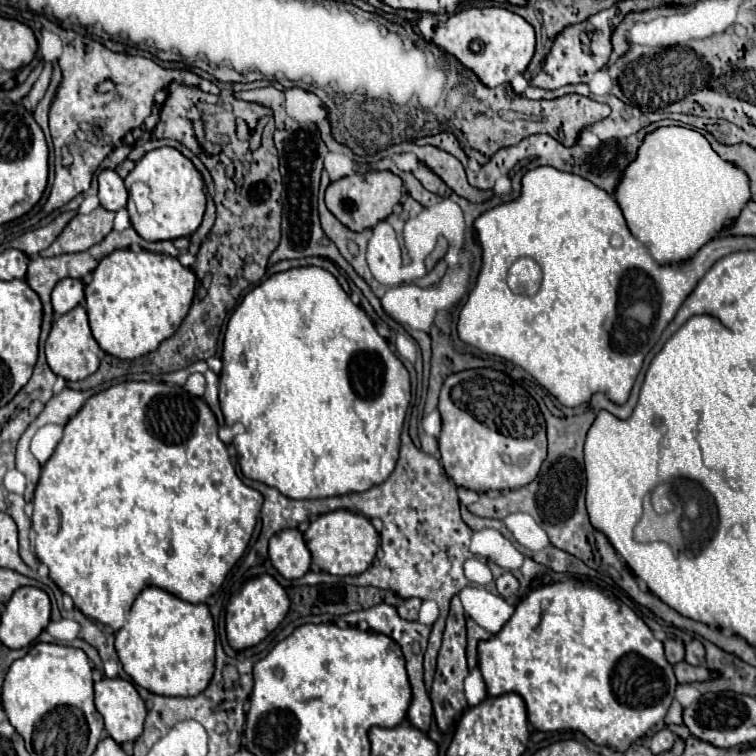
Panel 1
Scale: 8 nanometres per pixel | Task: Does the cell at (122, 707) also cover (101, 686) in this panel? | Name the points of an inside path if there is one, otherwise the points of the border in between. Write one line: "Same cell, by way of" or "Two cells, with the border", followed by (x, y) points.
Same cell, by way of (106, 693)

